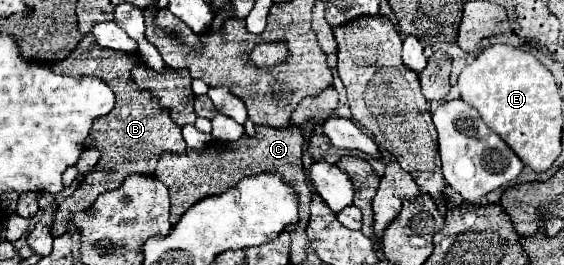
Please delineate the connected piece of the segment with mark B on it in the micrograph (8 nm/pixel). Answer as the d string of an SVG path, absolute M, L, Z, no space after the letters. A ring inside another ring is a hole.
M84 35L84 39L78 43L78 47L62 61L56 63L44 63L48 69L54 73L70 75L70 77L100 77L106 81L106 85L114 91L116 95L116 105L112 113L94 119L94 125L90 129L90 135L84 141L84 147L100 151L100 161L96 169L88 175L82 177L80 185L76 191L58 207L56 221L60 223L60 231L66 231L66 223L70 221L70 215L76 211L86 209L96 195L102 191L110 191L122 185L122 181L132 175L132 173L142 173L142 175L152 175L156 171L156 163L162 153L186 153L186 141L182 137L182 131L172 119L168 119L168 111L164 111L158 101L150 95L150 91L140 89L132 77L130 69L134 67L134 61L130 57L124 57L122 51L98 47L94 43L92 35Z

